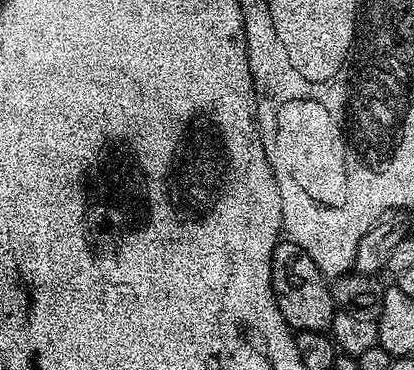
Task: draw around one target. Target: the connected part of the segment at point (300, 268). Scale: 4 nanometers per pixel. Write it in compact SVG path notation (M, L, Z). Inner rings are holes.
M289 240L279 241L272 252L272 292L284 320L291 331L331 329L331 322L336 313L334 297L330 291L330 282L325 274L312 264L312 256L300 248L300 244Z

